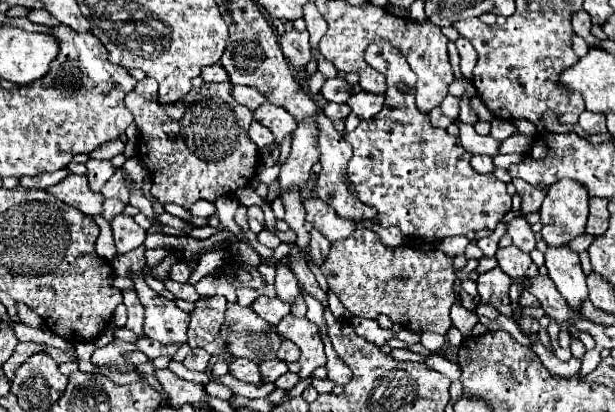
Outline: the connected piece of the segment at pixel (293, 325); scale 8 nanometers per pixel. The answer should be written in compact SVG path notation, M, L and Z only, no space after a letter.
M292 315L284 317L277 325L277 330L283 339L290 339L300 347L300 379L308 379L316 367L326 365L326 355L324 355L324 343L320 339L318 327L304 319L296 319Z

